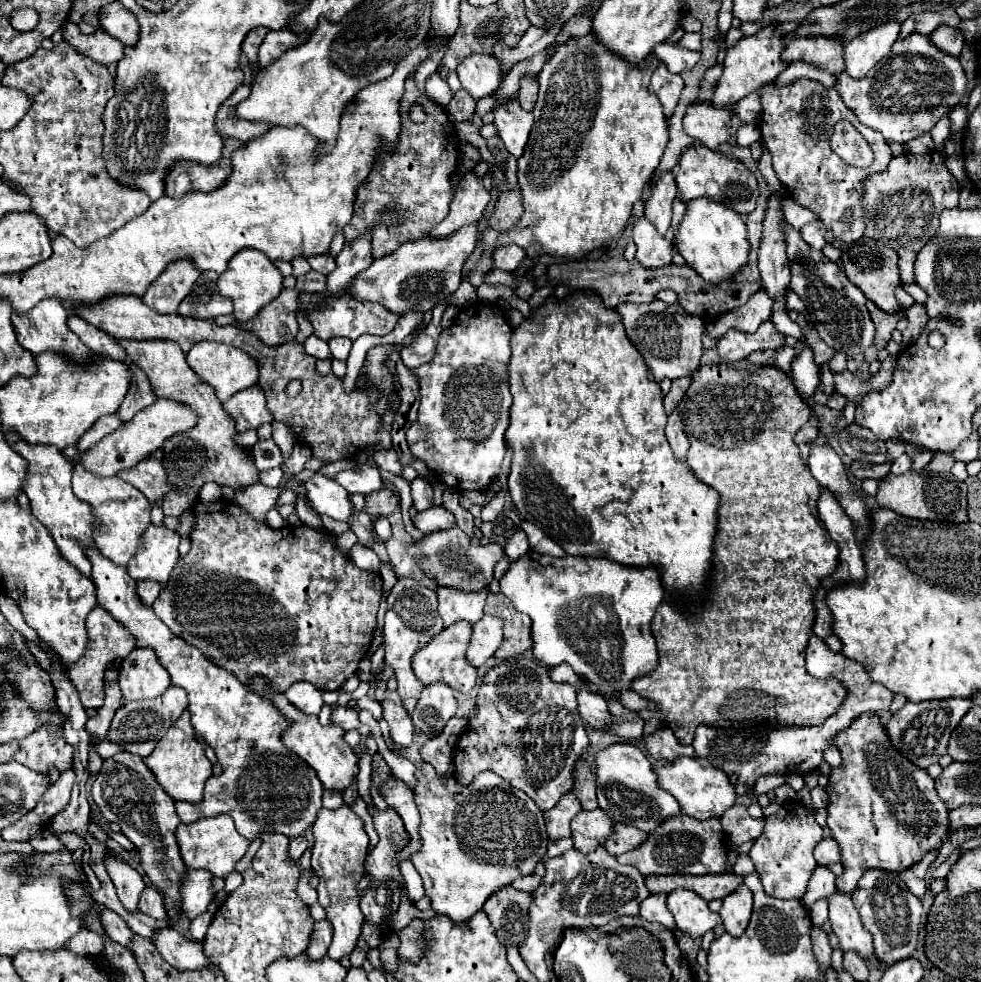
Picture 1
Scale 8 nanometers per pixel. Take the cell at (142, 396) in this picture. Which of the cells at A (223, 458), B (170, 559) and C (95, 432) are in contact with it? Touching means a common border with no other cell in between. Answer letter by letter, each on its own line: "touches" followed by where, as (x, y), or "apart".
A: touches (146, 376)
B: apart
C: touches (120, 416)

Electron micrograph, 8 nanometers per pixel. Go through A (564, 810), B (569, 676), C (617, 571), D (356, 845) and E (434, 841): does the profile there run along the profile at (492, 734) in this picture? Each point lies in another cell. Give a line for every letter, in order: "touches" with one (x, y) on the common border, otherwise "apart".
A: touches (557, 800)
B: touches (560, 682)
C: touches (542, 662)
D: apart
E: touches (504, 780)

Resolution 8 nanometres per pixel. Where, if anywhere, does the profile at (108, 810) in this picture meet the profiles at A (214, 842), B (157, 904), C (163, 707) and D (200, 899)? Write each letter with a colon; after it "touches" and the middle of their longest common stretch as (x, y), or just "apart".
A: touches (178, 846)
B: touches (163, 901)
C: touches (134, 753)
D: touches (179, 892)

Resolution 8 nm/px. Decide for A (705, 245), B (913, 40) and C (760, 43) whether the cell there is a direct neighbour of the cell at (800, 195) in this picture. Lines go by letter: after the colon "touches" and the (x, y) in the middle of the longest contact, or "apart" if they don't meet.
A: apart
B: touches (858, 118)
C: touches (763, 86)

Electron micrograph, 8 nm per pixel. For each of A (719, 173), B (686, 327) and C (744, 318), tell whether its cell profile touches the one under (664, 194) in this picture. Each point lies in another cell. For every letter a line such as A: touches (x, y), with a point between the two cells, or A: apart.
A: touches (675, 182)
B: apart
C: apart

